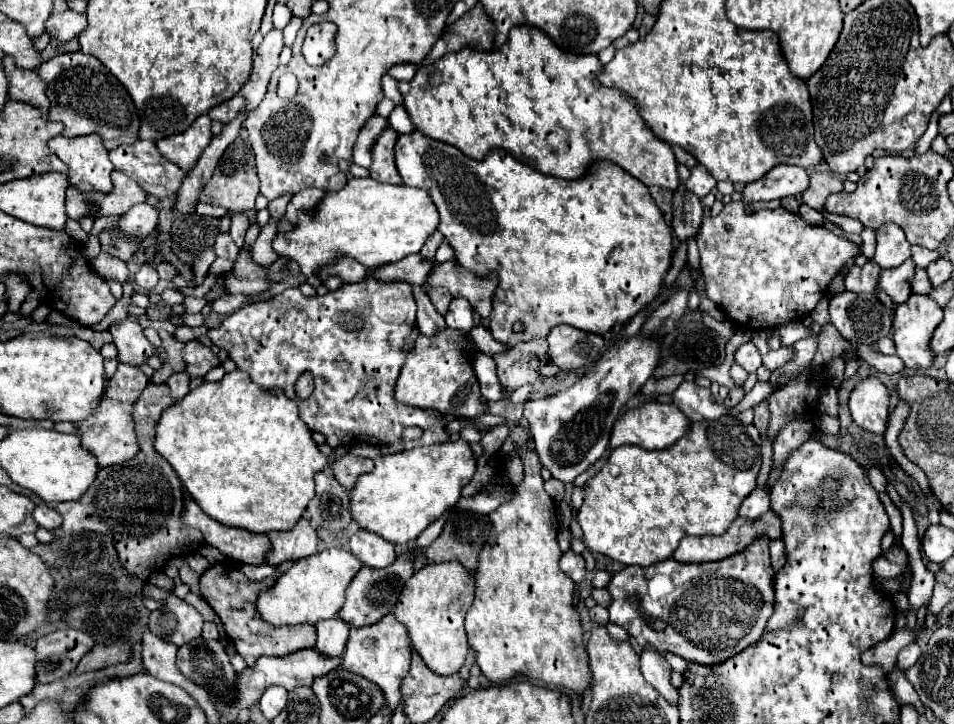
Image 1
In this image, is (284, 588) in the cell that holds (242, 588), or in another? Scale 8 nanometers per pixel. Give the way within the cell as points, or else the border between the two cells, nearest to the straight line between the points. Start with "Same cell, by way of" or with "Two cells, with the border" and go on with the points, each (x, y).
Two cells, with the border (283, 573), (270, 591), (260, 594), (257, 601), (257, 609), (260, 611), (262, 618), (265, 618), (266, 622), (270, 622), (274, 626), (302, 624)

